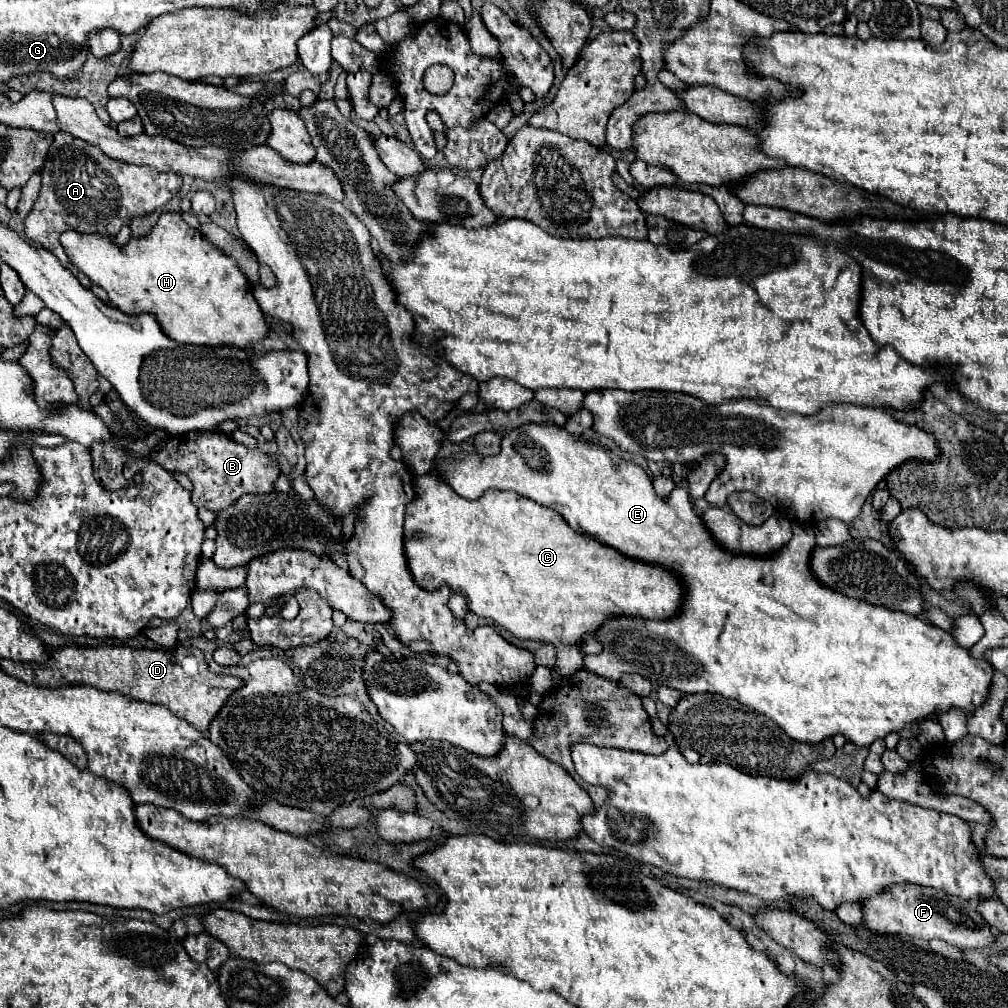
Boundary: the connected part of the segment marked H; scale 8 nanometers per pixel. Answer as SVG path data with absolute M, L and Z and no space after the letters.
M163 213L151 235L143 239L129 239L129 243L121 249L113 243L113 239L99 239L99 235L75 235L75 231L65 231L61 235L61 243L63 247L67 247L67 255L71 255L71 261L93 283L101 285L107 291L113 307L127 315L155 315L163 333L177 343L209 347L233 345L249 349L269 335L269 323L253 297L247 277L239 271L239 265L219 247L203 239L197 229L189 227L179 213Z

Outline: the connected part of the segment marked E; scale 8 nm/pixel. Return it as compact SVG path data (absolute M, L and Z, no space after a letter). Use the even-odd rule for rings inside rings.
M525 423L517 429L513 429L511 433L507 433L503 437L501 443L501 453L497 457L481 457L477 453L455 453L447 459L435 459L433 471L437 473L437 477L441 481L445 481L453 491L457 491L461 497L465 499L479 499L487 489L511 489L517 491L523 497L529 497L545 507L551 507L555 511L559 511L559 515L565 517L565 521L579 533L587 533L595 539L599 539L601 543L607 543L635 559L643 559L647 563L661 563L663 567L669 567L673 571L677 571L681 575L683 587L685 587L685 603L683 603L683 611L675 617L675 619L667 619L667 621L651 621L651 619L643 619L643 617L627 617L627 619L611 619L611 623L605 623L599 633L595 633L597 641L603 643L603 651L599 655L585 655L585 667L589 671L595 671L599 677L611 679L611 681L619 681L621 673L629 671L629 673L639 673L647 679L651 679L651 683L655 687L667 685L673 687L681 693L719 693L723 697L731 697L737 699L739 703L771 717L791 739L797 741L807 741L807 743L819 743L827 737L833 735L843 735L845 739L853 741L859 747L869 747L875 739L885 739L889 733L899 733L901 729L909 727L909 725L919 725L925 719L931 719L939 713L949 711L951 707L961 709L967 715L973 715L989 697L989 687L991 687L991 679L993 679L993 665L987 659L975 659L971 657L969 649L957 645L955 639L951 639L953 635L931 625L929 621L921 619L921 617L913 617L901 611L891 611L885 607L871 607L869 603L855 603L855 599L847 599L845 595L835 595L835 591L827 591L827 587L819 587L819 583L815 583L815 579L811 579L811 571L807 571L807 555L811 555L813 547L815 547L815 531L811 525L807 523L799 523L793 521L793 537L789 541L787 547L783 547L783 551L779 551L779 555L773 555L771 559L753 559L749 555L731 555L729 551L721 549L715 539L711 537L711 533L705 529L703 521L699 519L699 515L693 511L693 505L689 501L689 493L683 485L677 485L669 497L659 497L653 489L651 477L633 461L625 461L619 455L615 455L613 451L609 451L607 447L589 443L581 437L571 435L565 427L559 427L555 423Z

